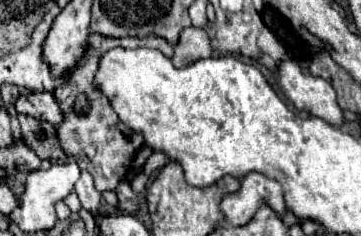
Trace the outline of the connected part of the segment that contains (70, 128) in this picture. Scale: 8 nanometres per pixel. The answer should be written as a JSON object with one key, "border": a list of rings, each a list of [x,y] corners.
{"border":[[[145,36],[145,38],[105,38],[101,48],[93,50],[89,48],[87,50],[87,62],[83,66],[77,66],[71,74],[69,74],[69,80],[67,84],[59,86],[53,94],[55,94],[55,100],[59,102],[61,106],[61,112],[65,116],[63,124],[57,128],[57,134],[59,134],[59,142],[61,142],[61,148],[67,156],[75,156],[77,158],[77,164],[79,168],[83,170],[89,170],[91,176],[95,178],[95,188],[99,192],[105,192],[105,190],[115,190],[117,184],[121,180],[125,180],[129,168],[131,168],[131,160],[135,156],[135,152],[143,146],[143,136],[129,130],[121,120],[119,116],[113,112],[111,104],[109,104],[109,98],[99,92],[95,86],[93,86],[93,76],[97,72],[97,60],[111,48],[141,48],[141,46],[147,46],[147,48],[159,48],[165,56],[173,56],[173,46],[167,44],[167,40],[163,40],[161,36]]]}

